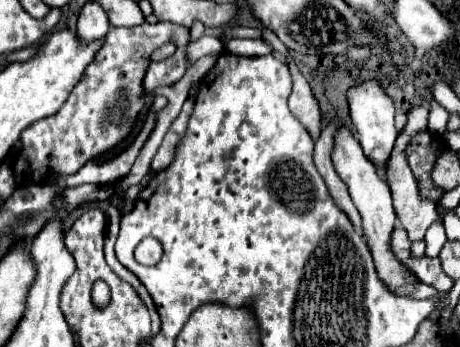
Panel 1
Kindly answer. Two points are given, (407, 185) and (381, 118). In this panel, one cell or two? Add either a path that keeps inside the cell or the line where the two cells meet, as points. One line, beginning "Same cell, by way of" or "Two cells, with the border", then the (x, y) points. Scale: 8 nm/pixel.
Two cells, with the border (384, 176), (384, 173), (387, 169), (388, 161), (391, 159), (391, 154), (395, 142), (398, 138), (398, 134)

